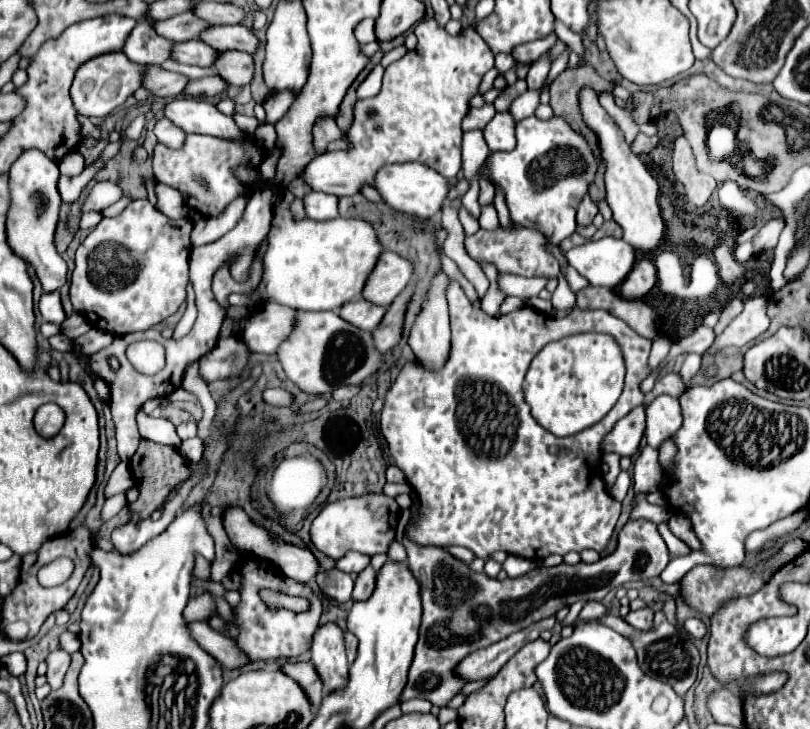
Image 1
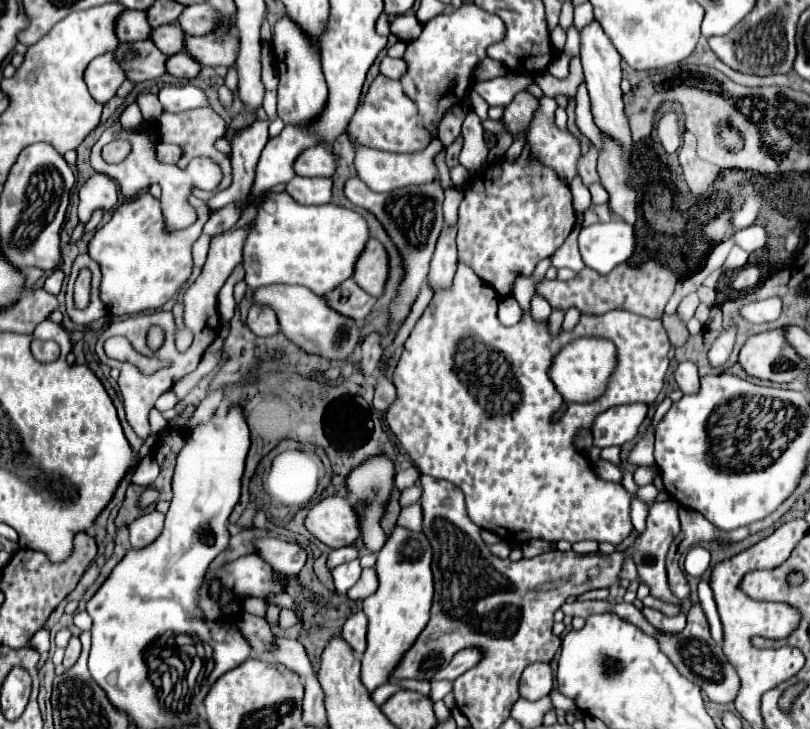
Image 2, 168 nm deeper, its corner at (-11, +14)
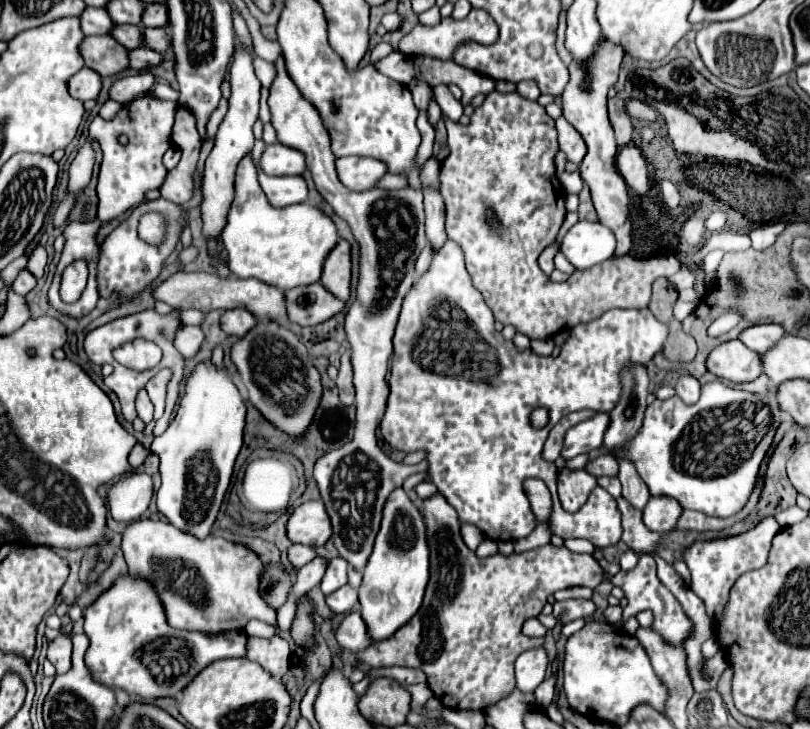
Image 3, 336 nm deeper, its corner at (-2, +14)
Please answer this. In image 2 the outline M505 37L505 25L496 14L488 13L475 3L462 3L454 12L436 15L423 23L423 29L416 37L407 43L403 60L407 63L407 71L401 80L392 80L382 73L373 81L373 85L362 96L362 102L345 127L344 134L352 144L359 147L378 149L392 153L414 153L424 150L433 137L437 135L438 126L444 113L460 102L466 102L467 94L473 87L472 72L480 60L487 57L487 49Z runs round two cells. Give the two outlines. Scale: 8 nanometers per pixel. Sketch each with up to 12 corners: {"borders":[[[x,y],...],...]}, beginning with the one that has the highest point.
{"borders":[[[475,3],[407,43],[400,83],[429,135],[505,37]],[[378,74],[344,134],[359,147],[424,150],[433,139],[400,81]]]}

